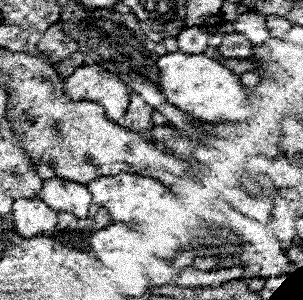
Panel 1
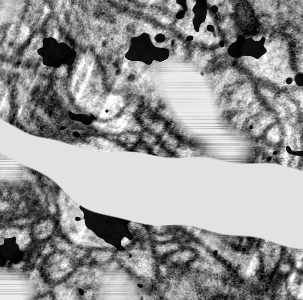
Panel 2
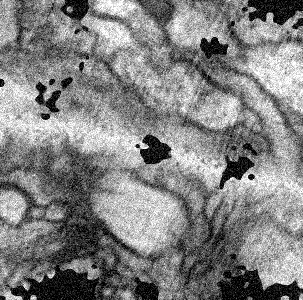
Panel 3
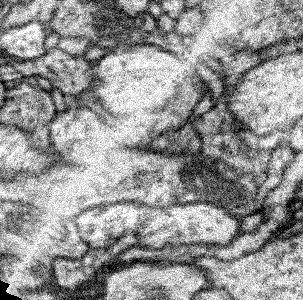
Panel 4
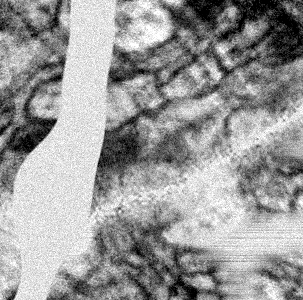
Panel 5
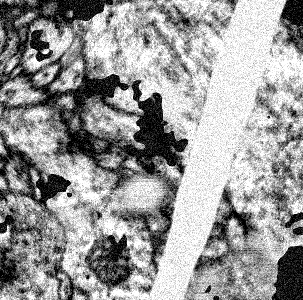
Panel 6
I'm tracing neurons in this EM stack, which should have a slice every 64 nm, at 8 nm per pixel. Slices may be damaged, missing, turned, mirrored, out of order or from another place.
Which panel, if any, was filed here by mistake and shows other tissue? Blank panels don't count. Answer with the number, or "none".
6

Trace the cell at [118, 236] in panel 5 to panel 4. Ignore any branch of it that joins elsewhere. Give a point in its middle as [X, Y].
[204, 106]

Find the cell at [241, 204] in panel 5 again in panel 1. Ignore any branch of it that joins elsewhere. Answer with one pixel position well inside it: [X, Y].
[200, 85]

